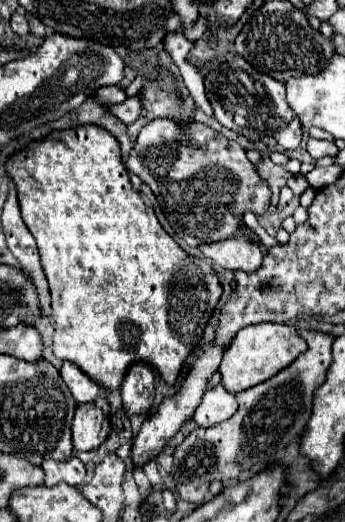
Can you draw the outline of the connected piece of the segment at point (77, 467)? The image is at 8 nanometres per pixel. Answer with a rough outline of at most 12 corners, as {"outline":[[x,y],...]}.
{"outline":[[46,460],[46,486],[68,482],[80,486],[86,474],[84,464],[70,460]]}

